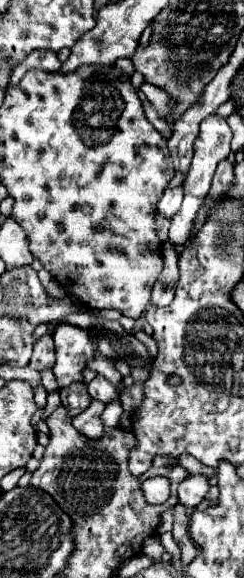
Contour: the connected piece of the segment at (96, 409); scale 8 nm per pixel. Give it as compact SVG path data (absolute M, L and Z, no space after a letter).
M93 401L91 407L89 407L87 411L83 411L83 415L73 417L75 429L77 429L81 435L89 437L89 439L99 439L99 437L103 437L103 429L105 429L105 425L103 425L103 421L101 421L103 409L105 409L105 403Z

